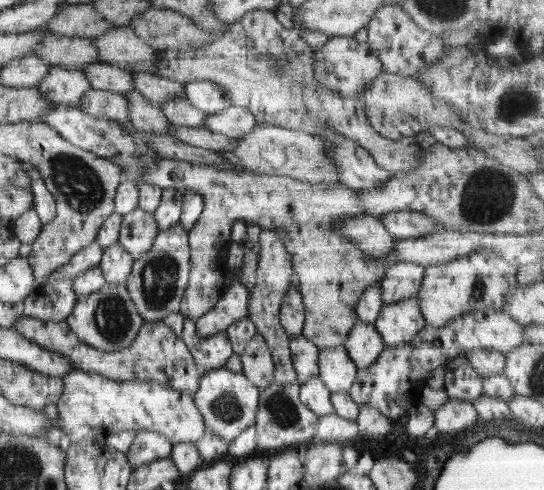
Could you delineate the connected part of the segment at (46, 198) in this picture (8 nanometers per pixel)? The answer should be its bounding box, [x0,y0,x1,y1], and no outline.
[17,159,57,226]

